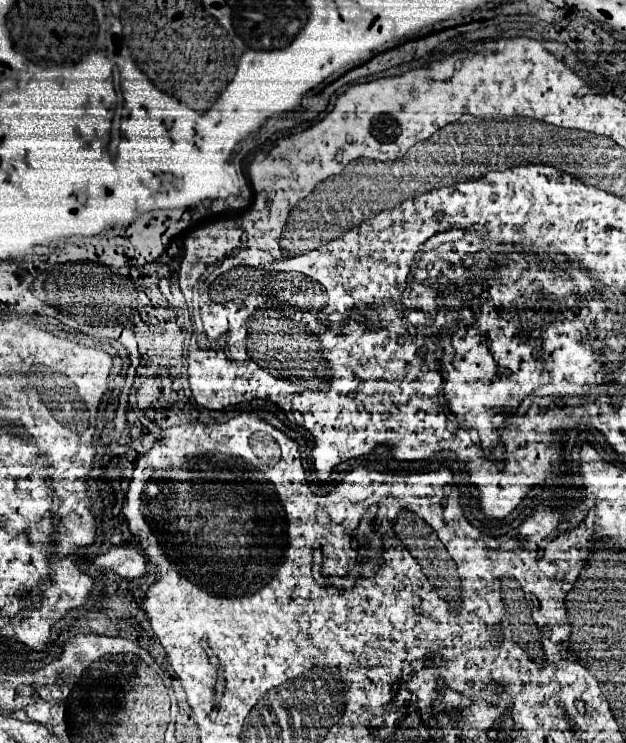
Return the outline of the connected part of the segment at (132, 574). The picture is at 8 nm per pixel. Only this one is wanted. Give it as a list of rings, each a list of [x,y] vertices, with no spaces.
[[[111,546],[109,552],[91,558],[93,562],[105,564],[105,570],[113,570],[123,578],[137,578],[147,574],[147,560],[141,552],[129,546]]]

